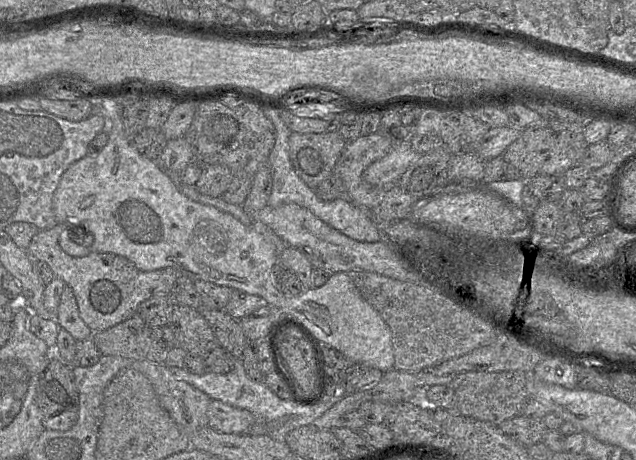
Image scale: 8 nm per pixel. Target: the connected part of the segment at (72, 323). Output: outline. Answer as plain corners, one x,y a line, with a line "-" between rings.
65,285
61,294
55,320
60,329
65,329
76,341
90,339
93,336
92,330
79,315
75,296
68,285

